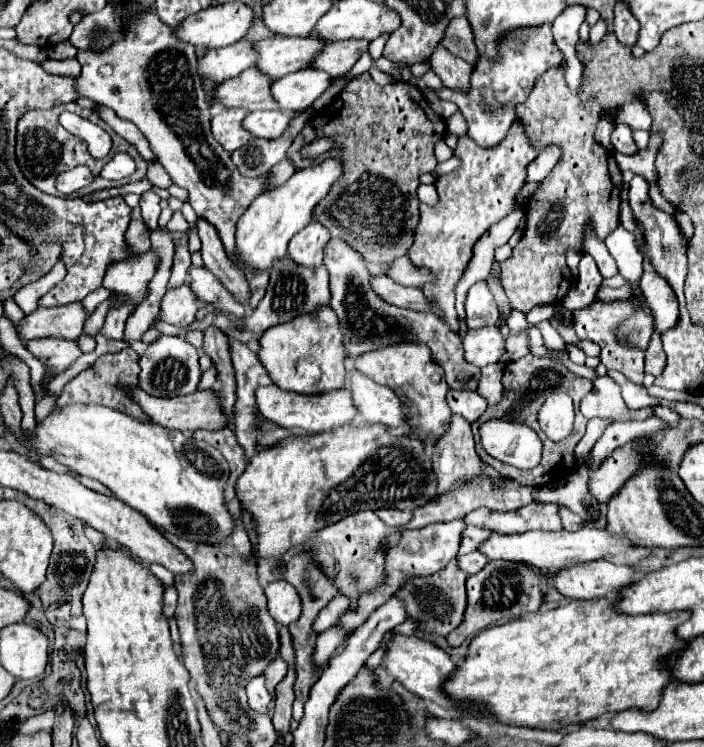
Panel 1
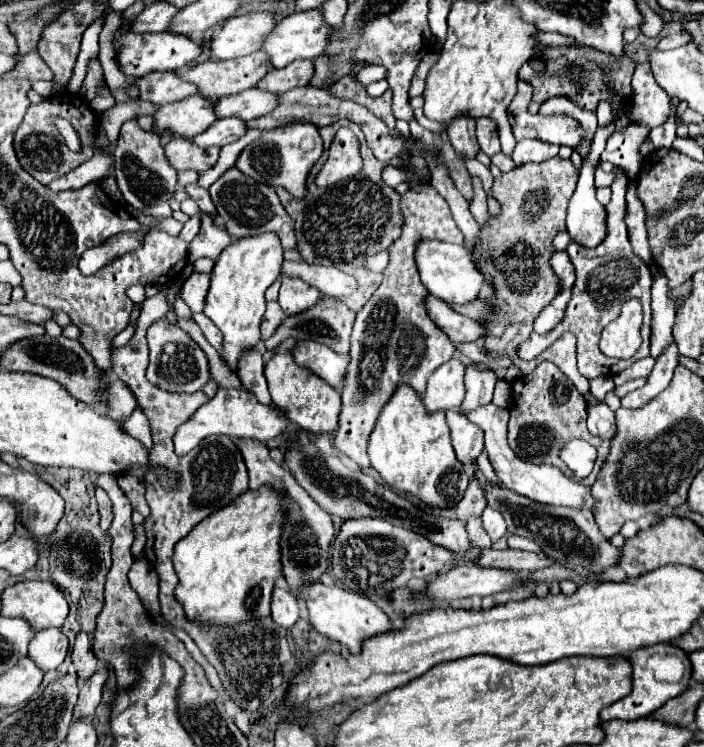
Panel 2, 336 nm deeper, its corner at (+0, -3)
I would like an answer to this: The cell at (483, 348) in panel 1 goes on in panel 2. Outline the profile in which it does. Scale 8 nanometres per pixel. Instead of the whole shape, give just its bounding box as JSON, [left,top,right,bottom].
[424,357,464,411]

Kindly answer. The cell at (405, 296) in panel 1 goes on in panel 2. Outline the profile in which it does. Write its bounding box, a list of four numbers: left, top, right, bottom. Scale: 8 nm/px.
[282,261,358,297]

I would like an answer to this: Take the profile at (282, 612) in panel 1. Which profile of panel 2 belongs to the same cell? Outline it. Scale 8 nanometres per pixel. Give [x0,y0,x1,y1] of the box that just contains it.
[272,589,298,627]

